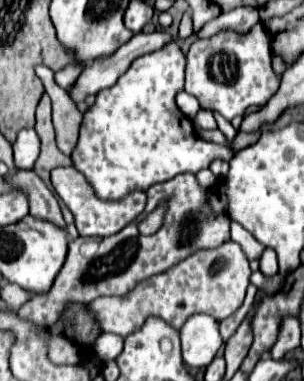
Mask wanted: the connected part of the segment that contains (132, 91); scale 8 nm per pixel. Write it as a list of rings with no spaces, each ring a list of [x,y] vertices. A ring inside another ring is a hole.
[[[172,39],[160,51],[152,51],[148,55],[142,55],[140,59],[134,59],[132,67],[128,67],[128,71],[124,71],[124,75],[120,75],[120,79],[112,87],[96,93],[96,103],[90,105],[84,113],[80,137],[72,151],[72,165],[88,179],[90,187],[100,199],[116,201],[132,191],[146,191],[150,185],[168,181],[178,173],[196,173],[200,169],[206,169],[214,159],[232,159],[234,151],[226,145],[198,139],[192,121],[178,109],[176,93],[184,89],[184,65],[186,55]]]

